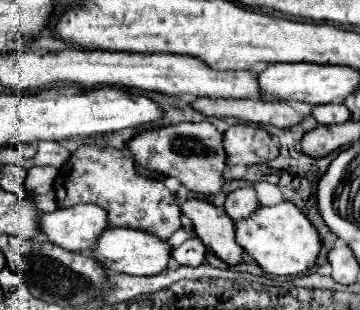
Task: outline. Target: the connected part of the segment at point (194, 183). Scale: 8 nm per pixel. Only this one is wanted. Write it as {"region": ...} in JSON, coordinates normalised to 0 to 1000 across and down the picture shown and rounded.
{"region":[[[578,390],[561,397],[494,397],[467,410],[428,410],[378,429],[350,481],[367,494],[372,519],[428,558],[456,571],[489,571],[517,610],[544,623],[600,623],[617,603],[617,552],[622,552],[622,481],[617,481],[617,429]]]}

